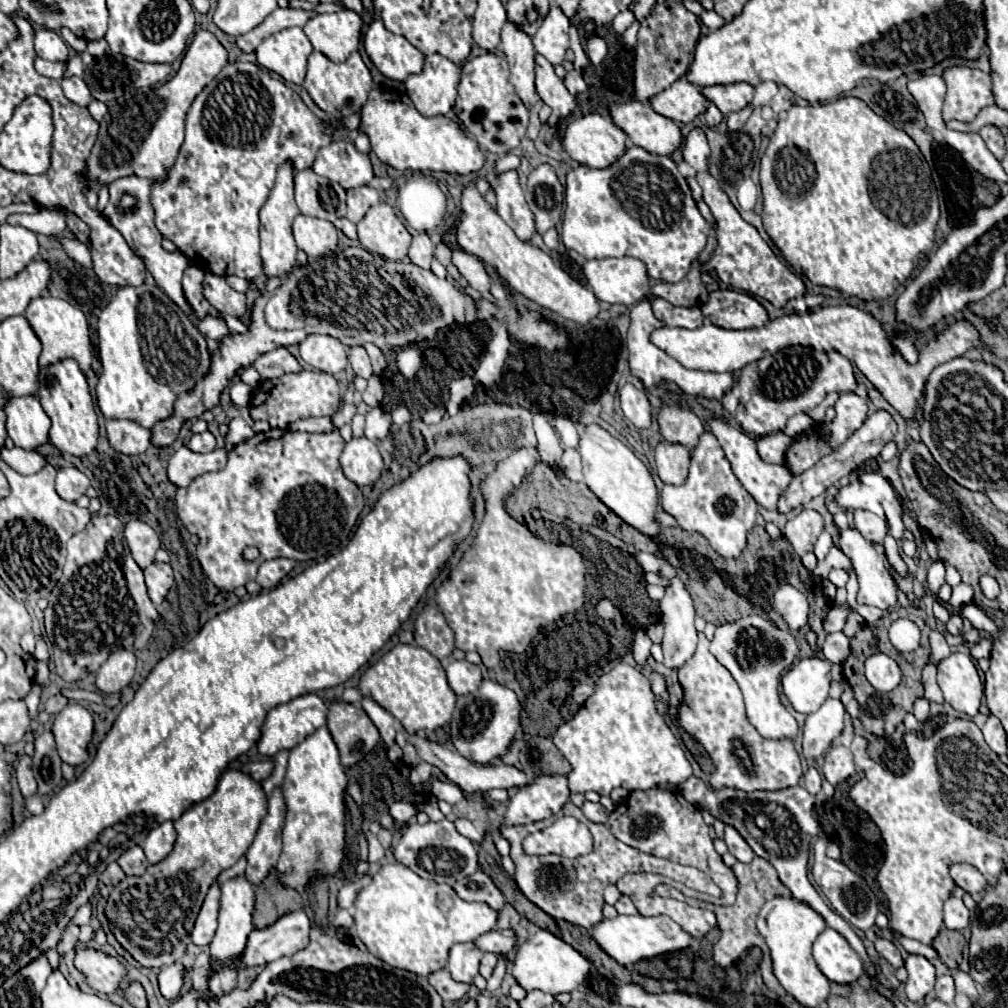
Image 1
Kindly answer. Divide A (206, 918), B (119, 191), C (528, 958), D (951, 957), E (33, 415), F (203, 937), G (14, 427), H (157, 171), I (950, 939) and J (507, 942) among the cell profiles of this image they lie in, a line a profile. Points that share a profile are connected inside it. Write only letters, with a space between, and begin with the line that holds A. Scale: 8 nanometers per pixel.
A F
B
C
D I
E G
H
J

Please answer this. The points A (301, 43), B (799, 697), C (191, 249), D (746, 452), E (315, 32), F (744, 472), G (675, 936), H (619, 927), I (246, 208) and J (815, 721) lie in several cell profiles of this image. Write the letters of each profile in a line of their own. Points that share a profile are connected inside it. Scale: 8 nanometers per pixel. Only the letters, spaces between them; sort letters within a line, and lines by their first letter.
A
B
C I
D F
E
G H
J

